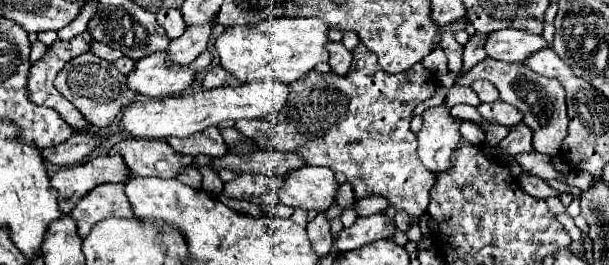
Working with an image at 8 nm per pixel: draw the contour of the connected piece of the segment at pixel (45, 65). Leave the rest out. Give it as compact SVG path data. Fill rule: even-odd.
M83 31L83 33L77 35L77 37L73 37L71 41L61 41L61 39L57 39L57 41L47 49L47 53L45 53L39 61L35 61L35 63L31 65L29 75L27 75L27 91L29 91L31 103L35 103L35 105L45 105L45 107L53 107L53 109L73 127L75 133L87 131L87 129L89 129L89 121L79 113L77 107L73 107L71 103L67 103L67 99L53 87L53 81L55 81L57 73L65 67L65 63L71 61L71 59L77 57L77 55L87 53L89 47L91 47L91 43L93 43L93 39L91 39L91 35L89 35L87 31Z

